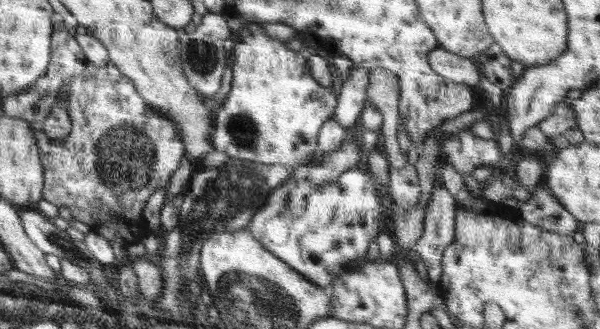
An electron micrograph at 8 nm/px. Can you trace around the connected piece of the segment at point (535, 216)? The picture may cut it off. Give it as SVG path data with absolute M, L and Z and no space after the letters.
M542 183L525 198L517 213L524 222L555 232L563 238L573 237L577 230L578 220L556 201Z

